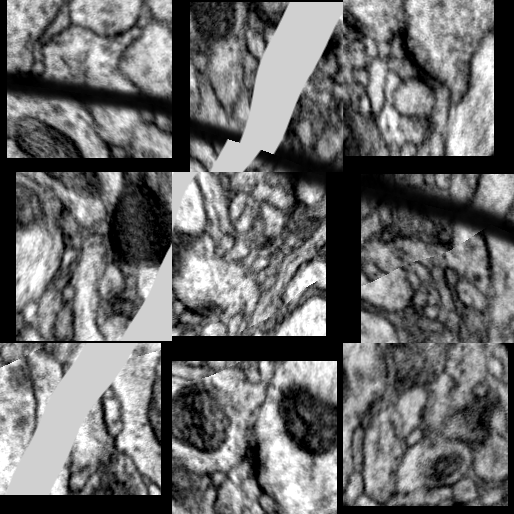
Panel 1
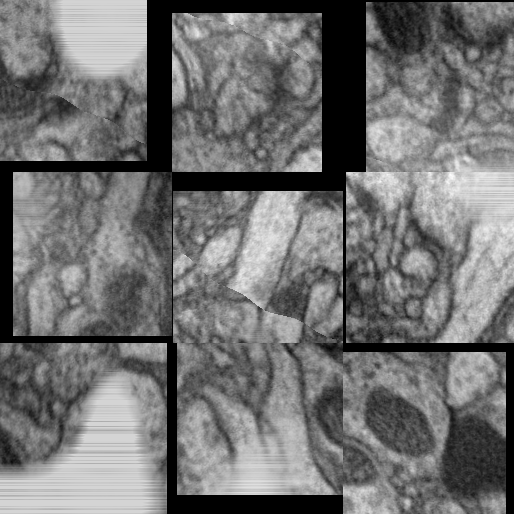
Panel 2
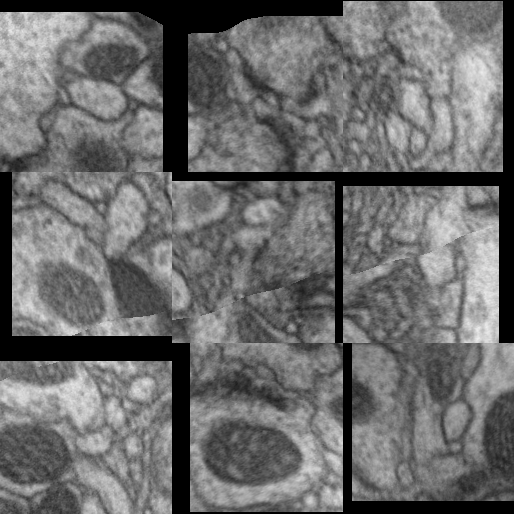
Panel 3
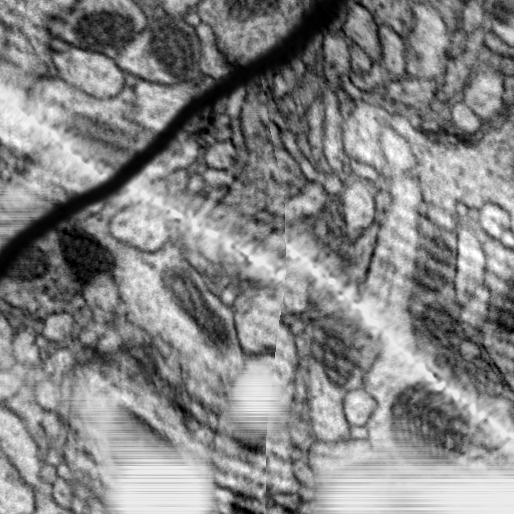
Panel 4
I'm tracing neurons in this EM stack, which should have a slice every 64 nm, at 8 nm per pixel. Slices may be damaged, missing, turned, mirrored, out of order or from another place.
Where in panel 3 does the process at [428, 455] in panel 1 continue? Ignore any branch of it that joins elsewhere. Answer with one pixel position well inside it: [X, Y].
[448, 480]

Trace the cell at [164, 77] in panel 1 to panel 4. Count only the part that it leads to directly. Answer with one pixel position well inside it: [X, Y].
[161, 109]

